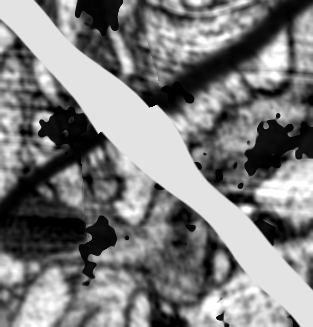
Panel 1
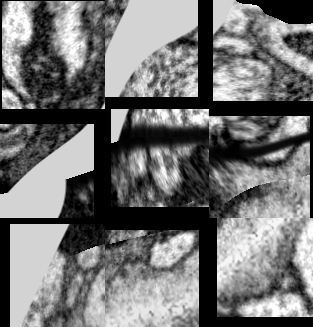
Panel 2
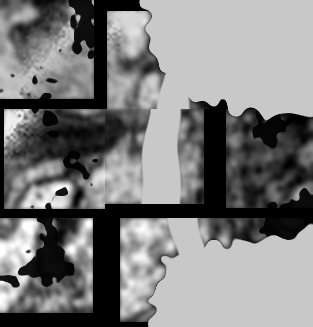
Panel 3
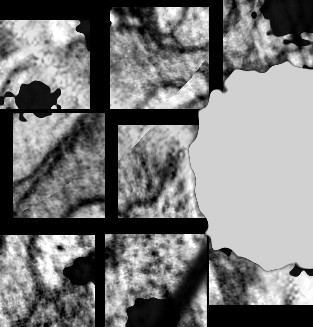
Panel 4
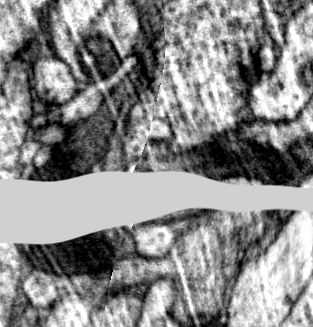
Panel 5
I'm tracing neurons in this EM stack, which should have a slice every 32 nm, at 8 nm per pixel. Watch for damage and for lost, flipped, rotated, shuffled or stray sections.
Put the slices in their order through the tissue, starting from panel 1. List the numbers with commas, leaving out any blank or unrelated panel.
1, 4, 2, 5, 3

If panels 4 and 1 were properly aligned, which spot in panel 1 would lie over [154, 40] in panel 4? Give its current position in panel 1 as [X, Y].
[151, 281]

